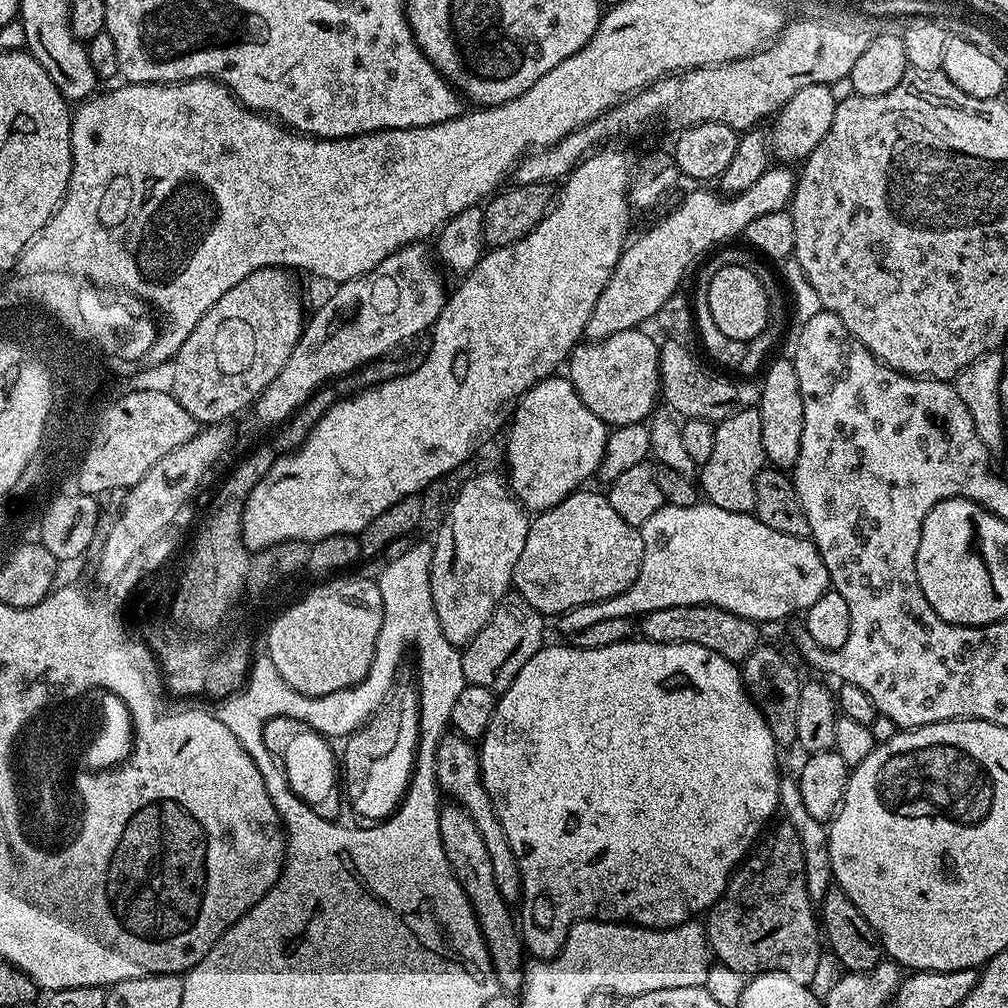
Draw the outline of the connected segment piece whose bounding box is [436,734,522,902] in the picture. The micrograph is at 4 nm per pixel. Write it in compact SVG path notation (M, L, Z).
M445 734L440 737L436 747L436 783L439 791L455 803L461 804L478 826L478 834L482 834L482 842L486 842L486 850L490 854L490 862L494 862L494 882L498 886L498 894L509 902L521 899L520 867L514 858L514 850L510 850L510 842L506 842L506 830L502 830L502 822L498 822L498 814L490 802L490 794L486 794L484 783L480 777L480 754L477 745L464 736Z

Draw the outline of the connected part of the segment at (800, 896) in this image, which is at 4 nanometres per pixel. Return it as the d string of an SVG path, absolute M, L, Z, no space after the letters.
M780 822L780 825L776 829L774 828L759 841L758 850L753 851L733 871L726 890L707 913L708 943L715 959L734 970L745 974L781 972L790 974L790 978L794 978L794 982L811 985L816 971L820 968L820 944L822 948L822 932L818 927L818 912L806 890L802 846L798 842L798 834L794 830L794 826L790 826L787 822Z

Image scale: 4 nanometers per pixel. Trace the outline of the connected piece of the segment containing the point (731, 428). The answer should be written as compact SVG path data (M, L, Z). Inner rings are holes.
M737 407L725 420L719 421L715 425L714 450L710 453L710 458L698 472L698 488L706 495L707 503L714 506L722 506L722 510L731 512L751 513L754 509L754 488L756 486L756 476L766 466L764 458L764 447L762 446L762 418L759 407L752 408Z

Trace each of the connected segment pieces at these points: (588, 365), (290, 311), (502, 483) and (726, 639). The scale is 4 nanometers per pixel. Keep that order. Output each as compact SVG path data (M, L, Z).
M640 328L622 330L610 334L605 340L577 344L566 361L566 375L574 386L578 398L582 398L582 402L586 402L588 409L598 414L598 418L602 418L605 424L609 426L642 424L653 415L657 407L656 400L658 404L658 397L661 395L660 349L657 341L652 341L644 330Z
M259 268L252 272L238 286L230 286L214 306L194 326L190 338L182 342L170 361L172 367L172 385L170 391L182 410L196 419L197 425L222 424L231 421L244 407L259 398L266 386L274 382L276 375L286 366L286 358L300 341L306 323L306 312L300 305L300 296L296 293L296 284L283 268Z
M480 472L477 476L470 477L461 486L460 493L453 498L432 544L430 574L434 614L438 614L438 626L442 626L442 634L446 634L451 644L463 646L472 641L478 630L482 630L482 626L490 622L500 599L508 595L512 588L514 566L518 566L522 546L526 546L529 523L529 513L512 495L512 489L501 473L499 476L496 472Z
M713 604L670 606L662 610L645 612L639 617L638 632L643 639L655 644L701 644L714 654L733 662L743 662L750 653L761 647L757 621L747 620L730 610L722 610Z

